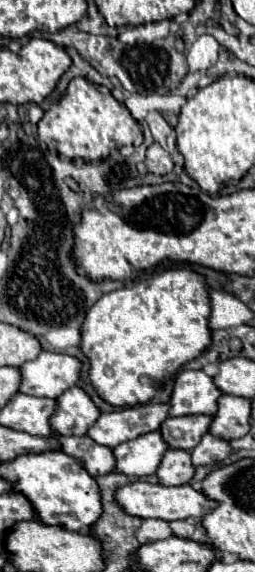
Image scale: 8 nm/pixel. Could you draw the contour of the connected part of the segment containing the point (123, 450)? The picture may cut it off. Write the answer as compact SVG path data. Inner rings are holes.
M151 431L147 435L139 435L127 443L121 443L113 449L117 459L117 469L129 477L151 475L159 469L165 451L169 449L161 431Z

